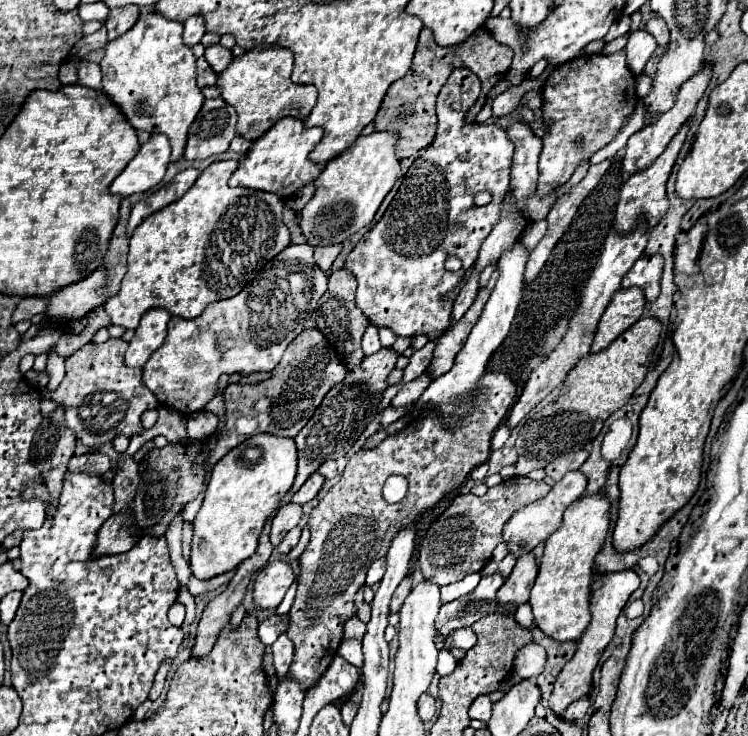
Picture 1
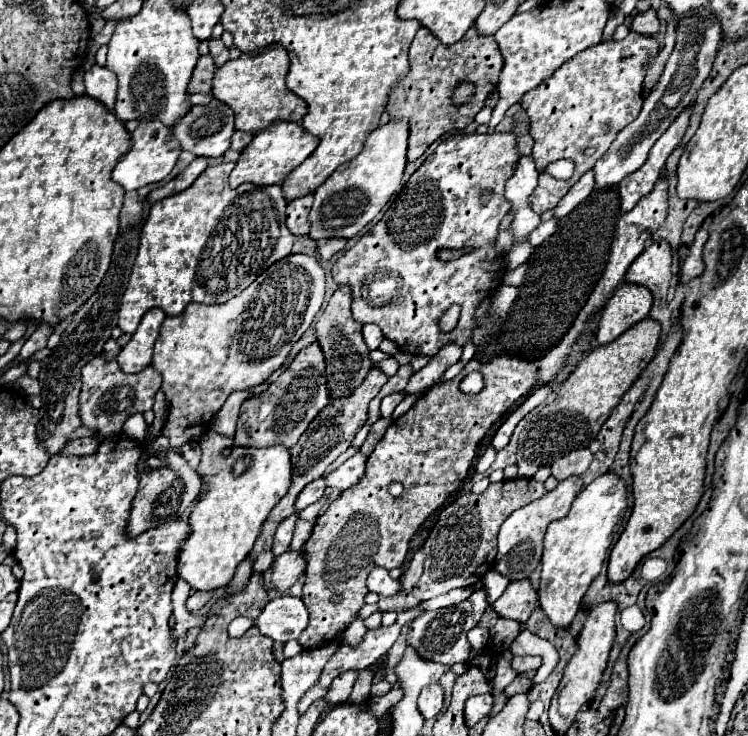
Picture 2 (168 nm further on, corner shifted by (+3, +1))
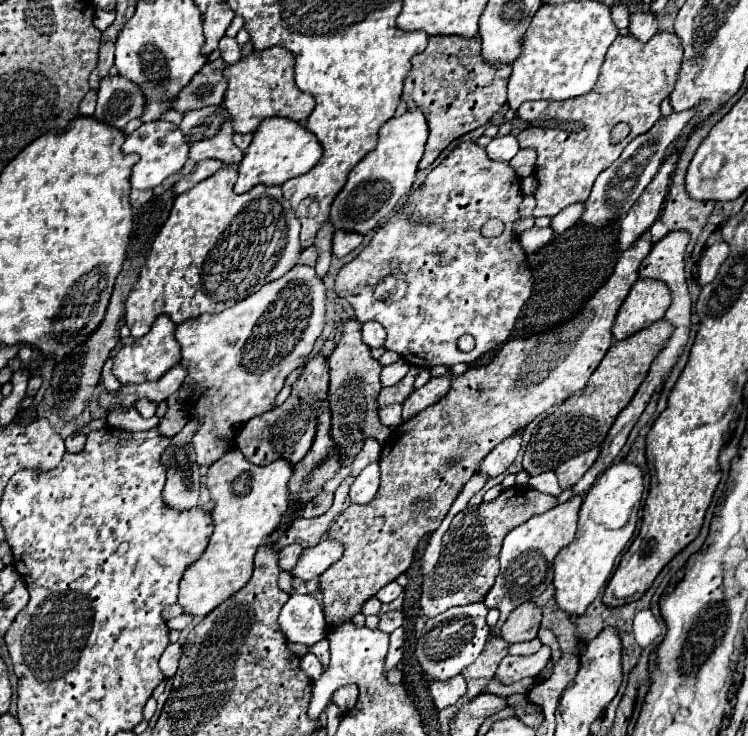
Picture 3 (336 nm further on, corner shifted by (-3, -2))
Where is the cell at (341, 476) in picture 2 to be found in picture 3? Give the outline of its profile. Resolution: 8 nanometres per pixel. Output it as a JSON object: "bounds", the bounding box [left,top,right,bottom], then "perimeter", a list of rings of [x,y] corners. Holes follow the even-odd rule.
{"bounds":[350,463,380,505],"perimeter":[[[370,463],[354,481],[350,489],[350,501],[358,505],[366,505],[376,497],[376,491],[380,487],[380,469],[378,463]]]}

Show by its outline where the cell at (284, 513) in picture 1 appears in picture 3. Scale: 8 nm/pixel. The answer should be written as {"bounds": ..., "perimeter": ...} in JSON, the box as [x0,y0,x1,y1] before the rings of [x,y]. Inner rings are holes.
{"bounds":[280,545,302,573],"perimeter":[[[288,545],[288,547],[284,547],[280,551],[280,569],[290,573],[294,569],[294,565],[298,563],[300,553],[302,553],[302,547],[300,545]]]}

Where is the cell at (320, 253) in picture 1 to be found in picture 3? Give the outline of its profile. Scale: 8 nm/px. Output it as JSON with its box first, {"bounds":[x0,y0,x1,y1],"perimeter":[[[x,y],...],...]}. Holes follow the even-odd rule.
{"bounds":[332,229,362,257],"perimeter":[[[338,229],[334,231],[334,239],[332,239],[332,253],[334,257],[344,257],[350,251],[354,251],[360,243],[362,243],[362,235],[360,233],[352,233],[352,231],[344,231]]]}

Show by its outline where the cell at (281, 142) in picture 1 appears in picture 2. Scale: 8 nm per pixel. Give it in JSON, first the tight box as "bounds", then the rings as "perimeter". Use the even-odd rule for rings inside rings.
{"bounds":[230,122,320,188],"perimeter":[[[274,122],[270,128],[254,134],[252,142],[242,150],[230,174],[230,186],[238,188],[244,182],[252,182],[256,186],[282,186],[282,180],[286,180],[286,176],[314,152],[318,142],[320,140],[308,134],[298,122]]]}

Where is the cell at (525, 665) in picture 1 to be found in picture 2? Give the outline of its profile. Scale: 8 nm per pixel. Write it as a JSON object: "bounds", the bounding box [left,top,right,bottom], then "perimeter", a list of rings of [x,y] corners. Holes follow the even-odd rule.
{"bounds":[512,656,542,674],"perimeter":[[[514,656],[512,658],[512,668],[522,674],[522,672],[528,672],[528,670],[538,670],[542,664],[542,658],[540,656]]]}

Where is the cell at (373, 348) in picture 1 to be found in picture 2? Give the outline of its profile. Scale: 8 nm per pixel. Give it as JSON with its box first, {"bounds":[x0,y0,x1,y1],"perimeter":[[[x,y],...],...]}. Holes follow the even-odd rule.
{"bounds":[362,324,384,350],"perimeter":[[[364,324],[362,326],[362,336],[364,336],[364,342],[366,342],[368,350],[376,350],[378,344],[384,340],[382,330],[378,326],[374,326],[374,324]]]}

